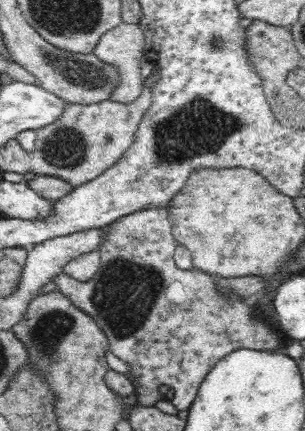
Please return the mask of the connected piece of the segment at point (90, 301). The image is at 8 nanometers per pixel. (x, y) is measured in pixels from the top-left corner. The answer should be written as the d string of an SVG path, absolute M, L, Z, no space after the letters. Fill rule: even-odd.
M147 208L135 213L119 218L112 224L106 226L106 233L108 236L106 240L100 245L98 251L100 252L100 266L97 273L89 281L79 281L71 276L67 276L64 271L61 271L59 275L55 275L51 282L54 282L57 290L69 298L71 304L75 305L81 311L89 314L100 326L105 336L107 336L107 343L109 349L113 354L121 358L129 368L130 375L127 376L132 385L134 386L134 396L137 404L145 407L156 407L159 400L163 399L163 396L159 393L160 386L167 386L175 391L175 396L171 400L170 404L173 404L173 408L177 408L178 412L186 411L191 407L195 396L197 396L199 385L203 382L207 371L219 361L223 359L229 353L238 351L239 349L253 349L264 350L270 353L285 352L283 349L283 343L281 343L281 333L275 333L271 326L267 327L264 318L259 316L257 308L255 308L255 301L253 299L245 299L245 297L239 297L236 293L224 293L218 285L218 281L221 279L213 273L207 273L200 269L181 269L174 260L174 249L177 243L176 238L172 234L172 225L168 218L168 210L166 208Z

